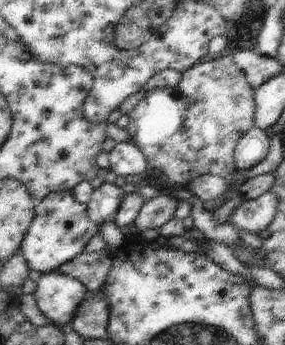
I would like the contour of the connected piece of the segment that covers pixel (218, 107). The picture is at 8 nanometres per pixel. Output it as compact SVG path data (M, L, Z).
M232 52L210 56L192 68L188 68L178 84L162 86L160 90L150 90L140 98L140 102L134 106L134 110L128 114L128 134L130 142L134 142L148 160L148 172L146 178L152 182L152 186L160 192L174 192L176 186L186 188L192 180L204 174L212 176L230 176L236 172L236 160L234 160L234 148L240 142L240 138L254 126L254 88L246 82L246 74L238 70L232 62Z

